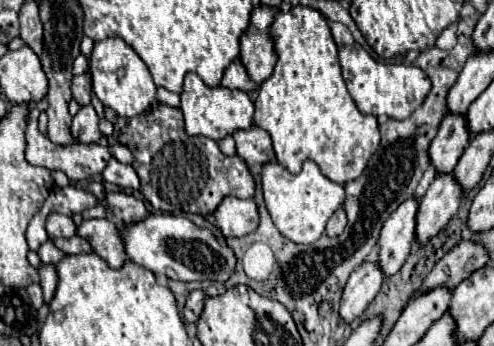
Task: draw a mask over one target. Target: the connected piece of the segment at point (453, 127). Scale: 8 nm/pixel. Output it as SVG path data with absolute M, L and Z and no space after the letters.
M448 112L438 128L436 138L430 146L430 158L436 172L452 172L462 156L470 138L468 118L464 114Z

